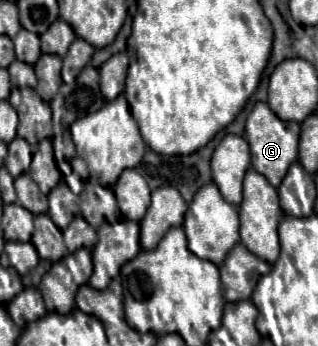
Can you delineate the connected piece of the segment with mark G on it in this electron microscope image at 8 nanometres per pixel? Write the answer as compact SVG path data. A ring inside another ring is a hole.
M257 103L247 117L245 137L251 147L251 163L257 173L261 173L273 187L279 187L289 165L297 161L297 143L299 143L299 123L285 123L275 113L271 113L267 103Z

